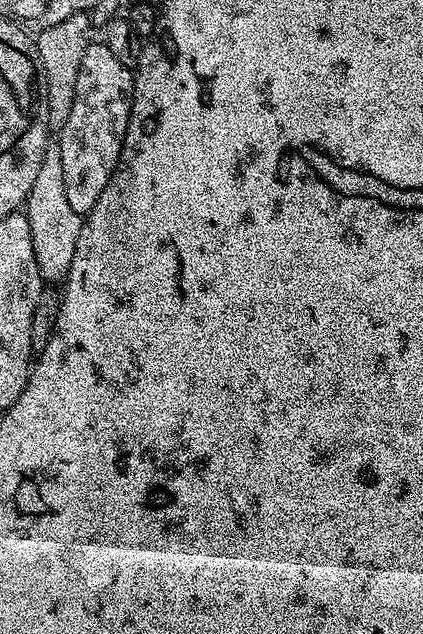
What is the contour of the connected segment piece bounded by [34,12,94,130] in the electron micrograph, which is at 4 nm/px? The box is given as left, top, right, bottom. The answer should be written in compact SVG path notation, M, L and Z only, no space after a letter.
M75 12L54 26L46 26L35 33L36 49L40 59L40 72L46 86L46 106L48 107L48 127L59 130L70 118L70 106L74 106L74 85L78 83L78 66L88 45L93 43L94 27L88 12Z

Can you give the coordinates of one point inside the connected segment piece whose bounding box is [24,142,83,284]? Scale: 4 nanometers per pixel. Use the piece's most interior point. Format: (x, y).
(54, 227)

